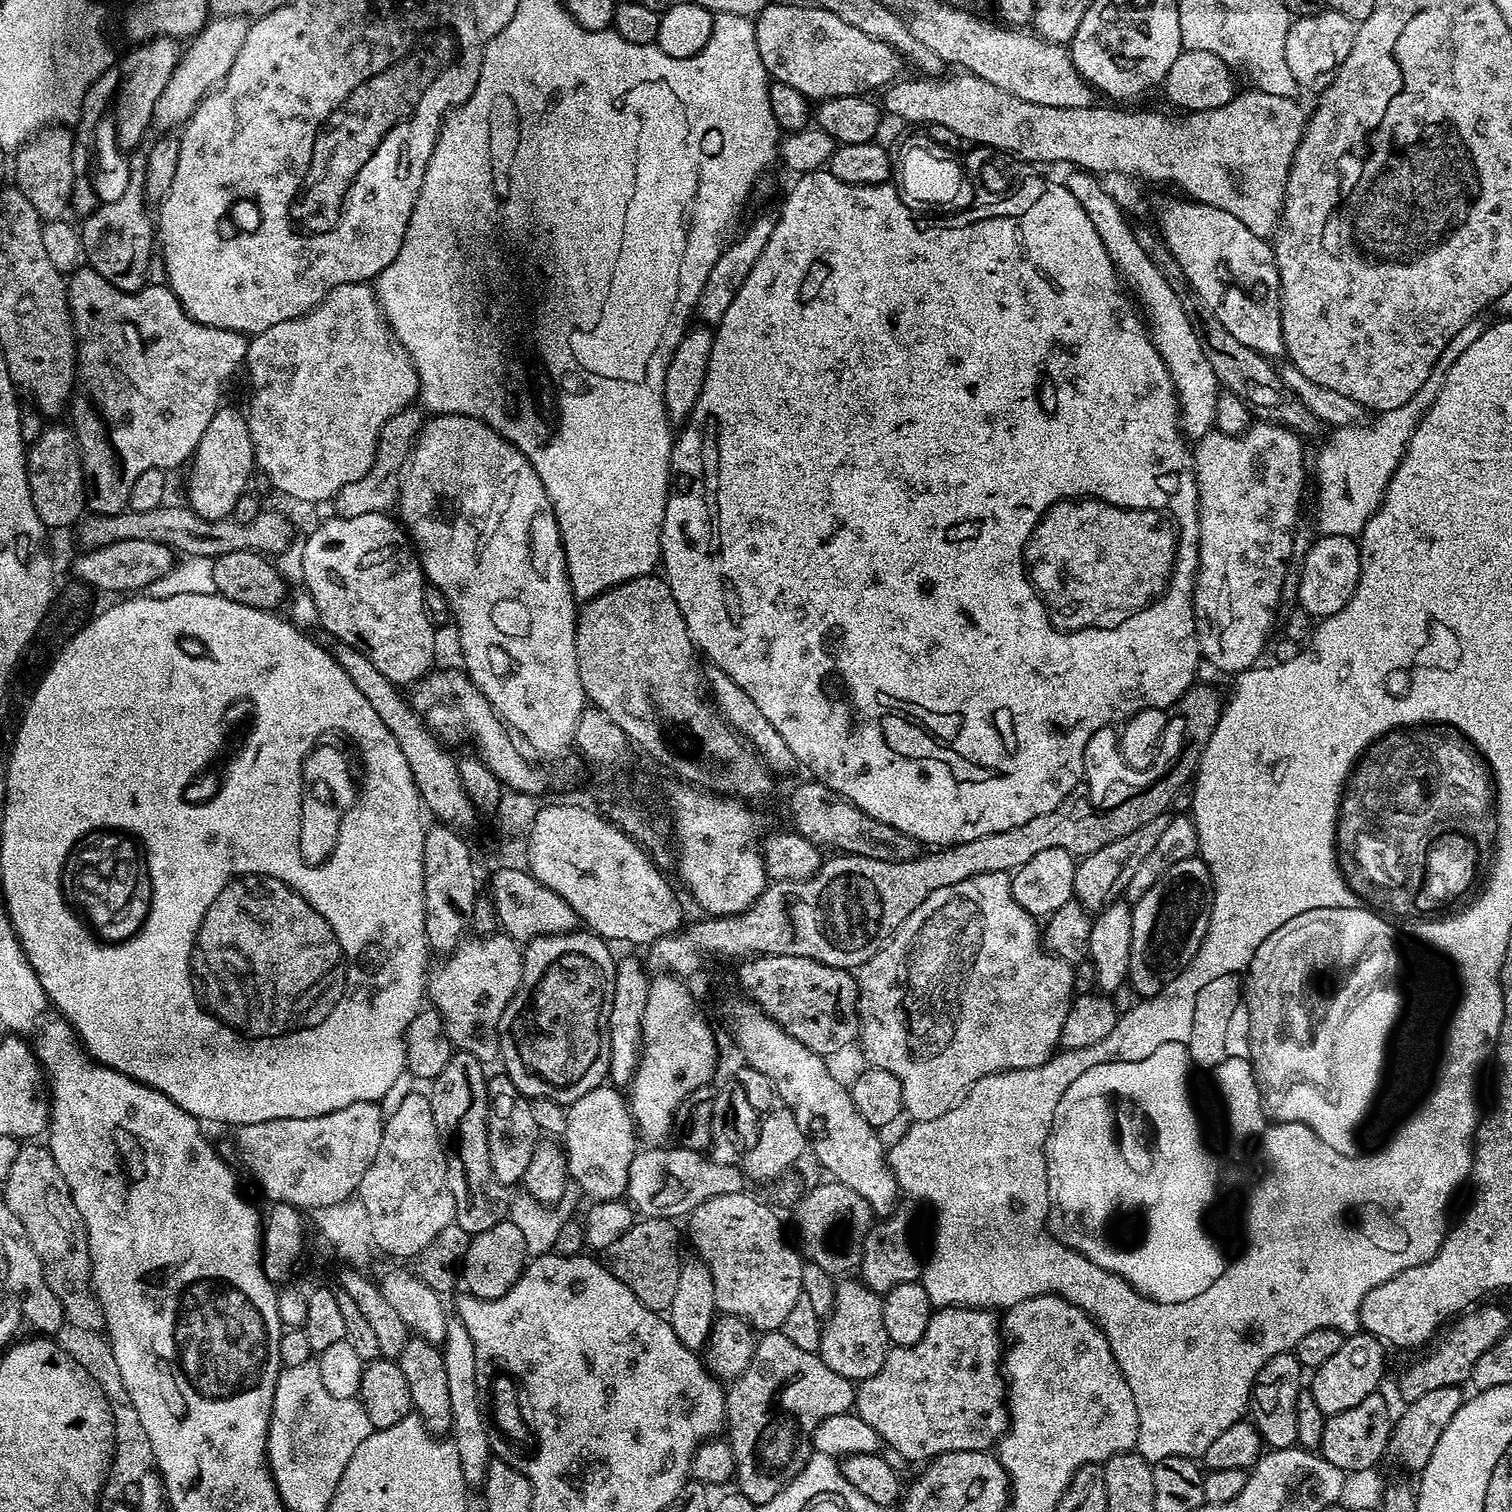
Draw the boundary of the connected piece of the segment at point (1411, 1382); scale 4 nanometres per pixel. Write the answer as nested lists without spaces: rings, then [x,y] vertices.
[[[1484,1308],[1481,1312],[1476,1311],[1477,1310],[1465,1311],[1463,1315],[1451,1325],[1453,1328],[1450,1329],[1448,1333],[1445,1331],[1443,1335],[1435,1341],[1435,1344],[1437,1344],[1433,1352],[1428,1352],[1421,1360],[1414,1361],[1413,1364],[1401,1374],[1401,1401],[1407,1402],[1414,1398],[1422,1398],[1422,1394],[1427,1394],[1430,1390],[1438,1390],[1442,1386],[1463,1385],[1463,1380],[1465,1383],[1465,1381],[1471,1377],[1472,1371],[1474,1370],[1474,1362],[1478,1362],[1478,1358],[1482,1358],[1482,1354],[1486,1354],[1486,1350],[1490,1350],[1490,1346],[1494,1346],[1494,1342],[1498,1342],[1502,1335],[1500,1312],[1498,1309]]]

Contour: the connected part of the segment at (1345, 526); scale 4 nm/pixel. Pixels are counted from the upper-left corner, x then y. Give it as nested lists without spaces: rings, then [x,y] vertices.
[[[1443,363],[1434,366],[1430,378],[1405,404],[1389,412],[1373,415],[1369,424],[1344,424],[1316,456],[1316,524],[1325,536],[1359,537],[1368,519],[1380,509],[1390,478],[1396,473],[1408,448],[1412,432],[1428,411],[1434,394],[1444,385]]]

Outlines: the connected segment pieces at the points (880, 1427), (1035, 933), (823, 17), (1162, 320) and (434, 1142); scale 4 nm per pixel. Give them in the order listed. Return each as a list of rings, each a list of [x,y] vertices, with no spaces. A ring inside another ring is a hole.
[[[937,1308],[930,1318],[930,1326],[926,1326],[926,1334],[922,1334],[922,1338],[918,1342],[914,1342],[905,1348],[889,1347],[886,1362],[882,1362],[882,1370],[878,1370],[878,1374],[861,1380],[855,1385],[856,1402],[854,1411],[857,1416],[862,1418],[862,1422],[874,1426],[874,1430],[879,1434],[881,1441],[887,1447],[897,1451],[907,1462],[914,1462],[914,1460],[927,1462],[933,1456],[941,1456],[947,1452],[987,1452],[1008,1429],[1006,1377],[1002,1371],[1002,1357],[1005,1351],[1006,1340],[1002,1335],[1001,1321],[995,1311],[986,1308]]]
[[[987,872],[986,874],[978,874],[974,878],[966,878],[966,882],[958,882],[958,886],[946,886],[942,890],[934,890],[934,894],[930,894],[930,898],[926,898],[926,902],[922,902],[922,906],[918,906],[918,910],[914,910],[910,914],[910,918],[906,918],[906,922],[902,922],[902,926],[897,930],[892,939],[887,944],[883,944],[878,950],[878,954],[874,954],[874,958],[870,958],[855,973],[856,987],[860,990],[860,997],[856,1003],[856,1009],[860,1011],[860,1034],[858,1037],[858,1048],[864,1051],[864,1056],[868,1059],[867,1063],[873,1068],[881,1068],[882,1070],[890,1070],[898,1078],[898,1082],[902,1082],[902,1098],[904,1099],[904,1112],[912,1115],[913,1121],[933,1120],[942,1114],[946,1114],[956,1105],[958,1097],[965,1090],[972,1087],[974,1082],[978,1082],[982,1078],[986,1078],[995,1072],[1009,1072],[1015,1068],[1040,1068],[1048,1060],[1052,1059],[1057,1051],[1060,1035],[1062,1034],[1062,1026],[1066,1026],[1066,1014],[1070,1010],[1074,999],[1074,989],[1072,987],[1072,969],[1073,965],[1067,964],[1062,958],[1052,955],[1047,951],[1042,943],[1042,932],[1038,927],[1037,917],[1031,916],[1026,910],[1022,910],[1022,906],[1018,906],[1018,902],[1012,893],[1012,877],[1006,872]]]
[[[777,2],[762,10],[754,23],[758,54],[762,54],[762,66],[766,66],[769,77],[798,90],[809,101],[872,94],[875,88],[883,89],[901,75],[901,53],[878,38],[870,38],[870,34],[862,34],[825,8]]]
[[[1068,170],[1068,173],[1062,176],[1062,183],[1078,198],[1078,202],[1082,202],[1082,206],[1090,214],[1094,228],[1098,230],[1112,261],[1116,263],[1123,279],[1130,285],[1131,291],[1137,297],[1140,295],[1148,303],[1149,312],[1148,316],[1146,315],[1146,324],[1150,329],[1152,344],[1158,350],[1176,387],[1176,398],[1180,401],[1181,429],[1192,438],[1205,436],[1207,432],[1213,431],[1216,400],[1222,388],[1214,370],[1211,369],[1210,362],[1207,361],[1204,344],[1190,316],[1183,312],[1178,294],[1174,294],[1170,282],[1166,282],[1166,278],[1162,278],[1162,270],[1158,270],[1158,266],[1154,266],[1154,262],[1150,262],[1146,250],[1142,250],[1142,246],[1138,246],[1133,221],[1124,215],[1118,202],[1114,202],[1107,187],[1103,183],[1099,184],[1096,180],[1099,179],[1093,173],[1083,170]]]
[[[420,1090],[402,1098],[398,1110],[384,1121],[378,1154],[358,1189],[377,1249],[392,1256],[415,1256],[456,1218],[454,1194],[448,1185],[448,1154],[434,1122],[431,1099]]]

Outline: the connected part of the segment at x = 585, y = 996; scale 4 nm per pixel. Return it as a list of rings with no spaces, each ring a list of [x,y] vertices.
[[[591,930],[536,936],[527,941],[522,952],[520,988],[514,998],[510,998],[498,1022],[499,1059],[504,1060],[503,1071],[523,1096],[532,1100],[552,1099],[558,1105],[569,1106],[605,1083],[610,1066],[608,1019],[614,998],[617,962],[617,957],[612,956],[608,948],[611,947]]]

